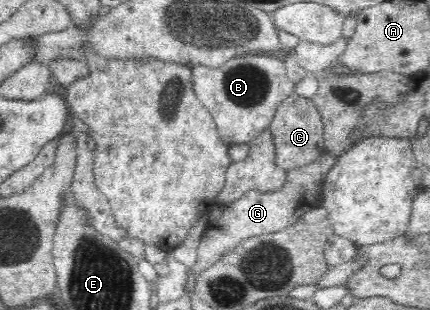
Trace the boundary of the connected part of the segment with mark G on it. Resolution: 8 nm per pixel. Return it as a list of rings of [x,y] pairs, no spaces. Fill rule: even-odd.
[[[326,151],[314,162],[287,170],[287,179],[277,191],[261,193],[258,190],[251,190],[246,192],[242,198],[224,206],[218,222],[213,226],[210,224],[206,226],[203,237],[198,244],[196,262],[187,269],[189,277],[198,278],[200,272],[204,272],[212,264],[216,264],[224,254],[232,252],[234,246],[238,246],[242,240],[262,234],[280,232],[300,220],[300,216],[310,212],[310,208],[320,207],[322,200],[318,194],[322,192],[322,184],[328,171],[338,162],[338,159],[339,157],[334,153]]]

